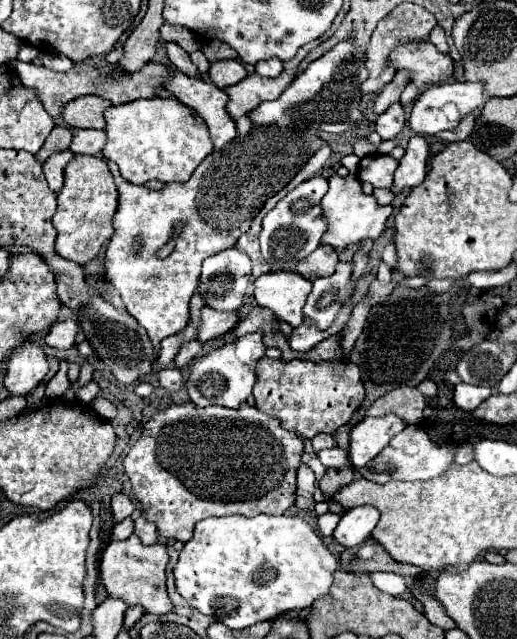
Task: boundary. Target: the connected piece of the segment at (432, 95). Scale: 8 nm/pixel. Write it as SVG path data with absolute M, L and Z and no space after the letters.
M455 81L455 83L433 85L425 93L421 93L417 97L417 101L413 103L409 125L419 135L435 135L439 131L455 129L465 115L475 113L483 105L485 105L485 85L483 83L469 83L469 81L459 83L459 81Z

